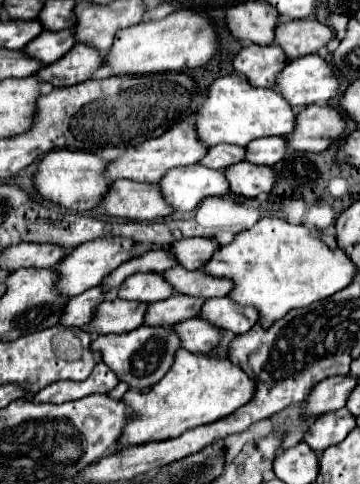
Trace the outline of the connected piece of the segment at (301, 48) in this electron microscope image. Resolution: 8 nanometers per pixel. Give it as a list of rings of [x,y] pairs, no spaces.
[[[297,19],[279,23],[275,29],[275,43],[285,51],[289,59],[297,59],[309,53],[317,53],[333,39],[327,25],[317,19]]]

